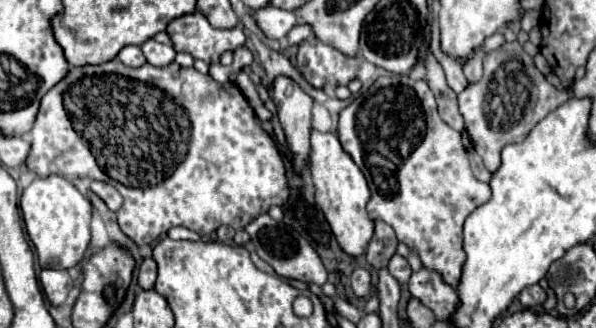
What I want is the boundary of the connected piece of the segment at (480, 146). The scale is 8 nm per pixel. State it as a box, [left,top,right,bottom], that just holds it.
[459,41,571,173]

